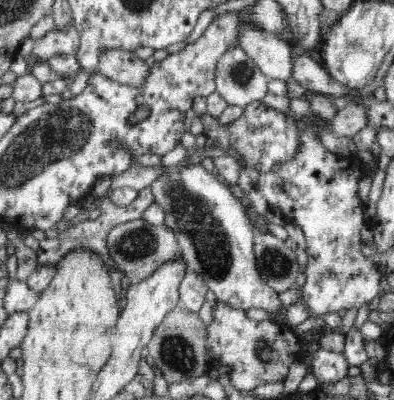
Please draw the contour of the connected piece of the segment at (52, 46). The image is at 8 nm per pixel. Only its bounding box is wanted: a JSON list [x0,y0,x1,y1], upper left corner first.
[18,26,79,61]

